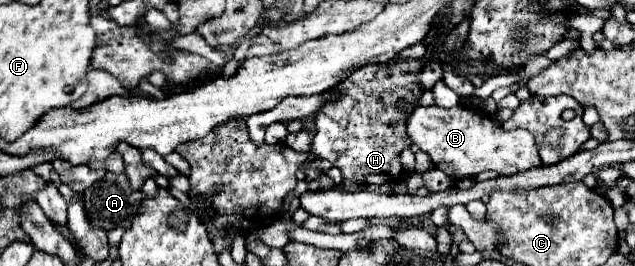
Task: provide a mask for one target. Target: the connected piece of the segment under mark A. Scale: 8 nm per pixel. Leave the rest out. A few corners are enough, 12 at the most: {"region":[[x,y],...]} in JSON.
{"region":[[106,173],[84,191],[90,221],[128,227],[146,195],[124,173]]}

